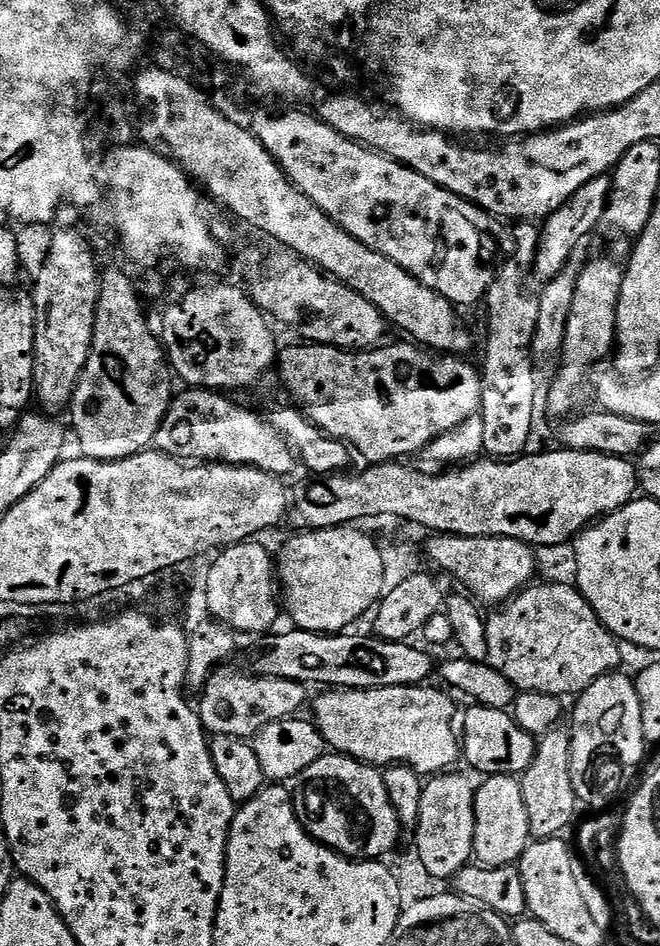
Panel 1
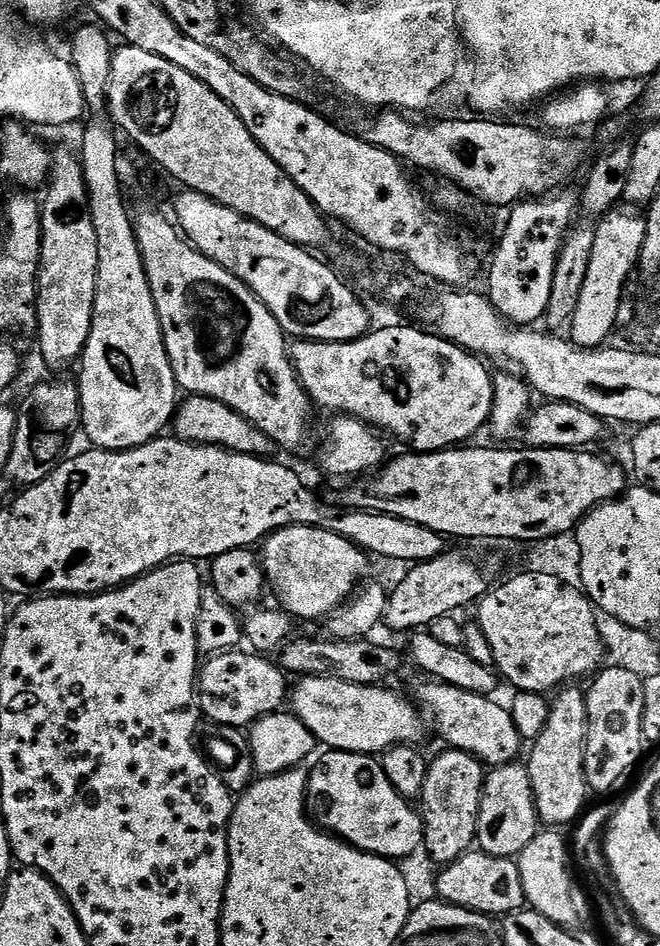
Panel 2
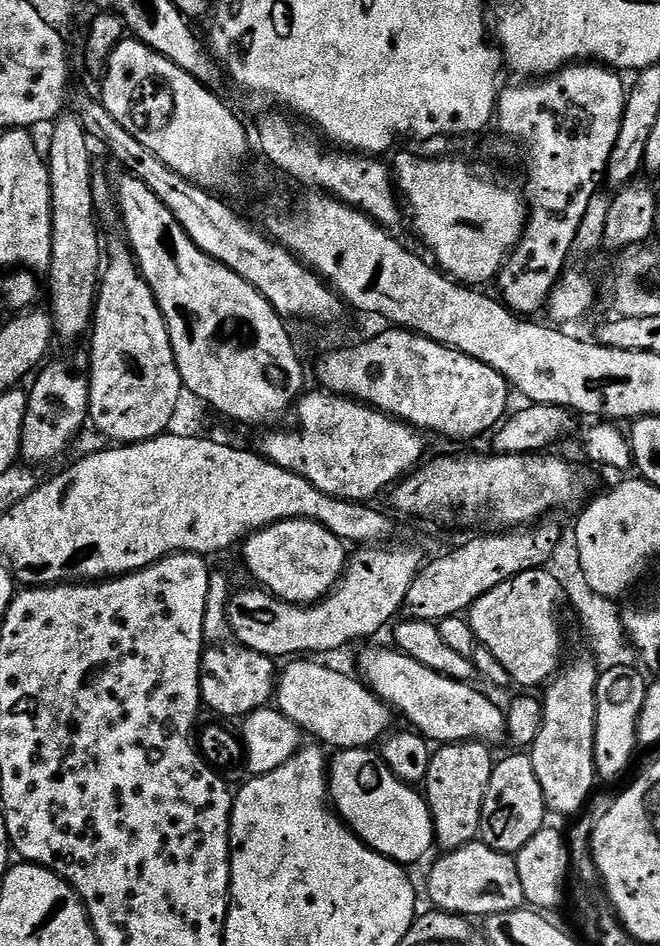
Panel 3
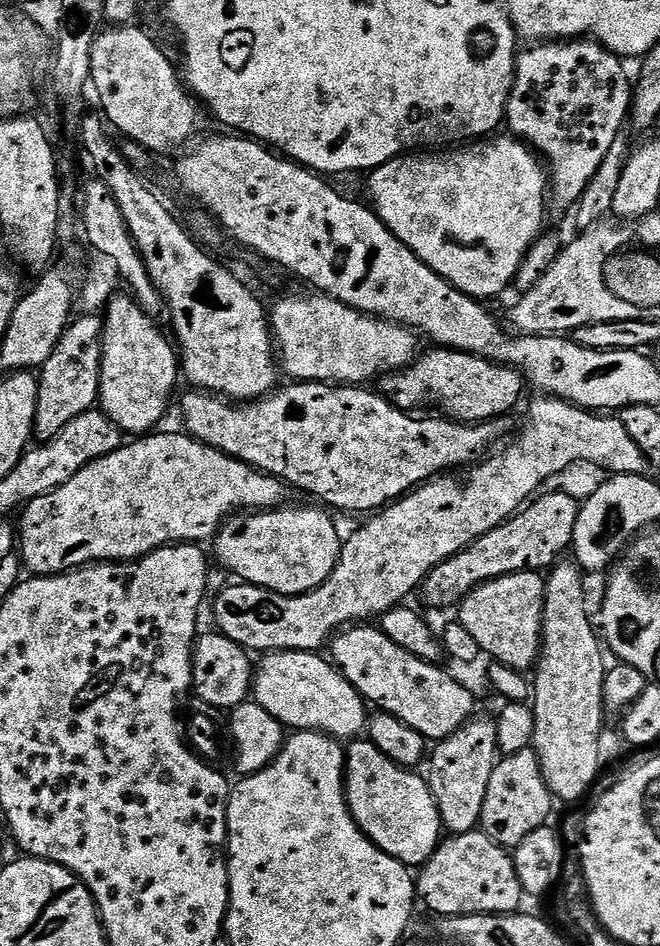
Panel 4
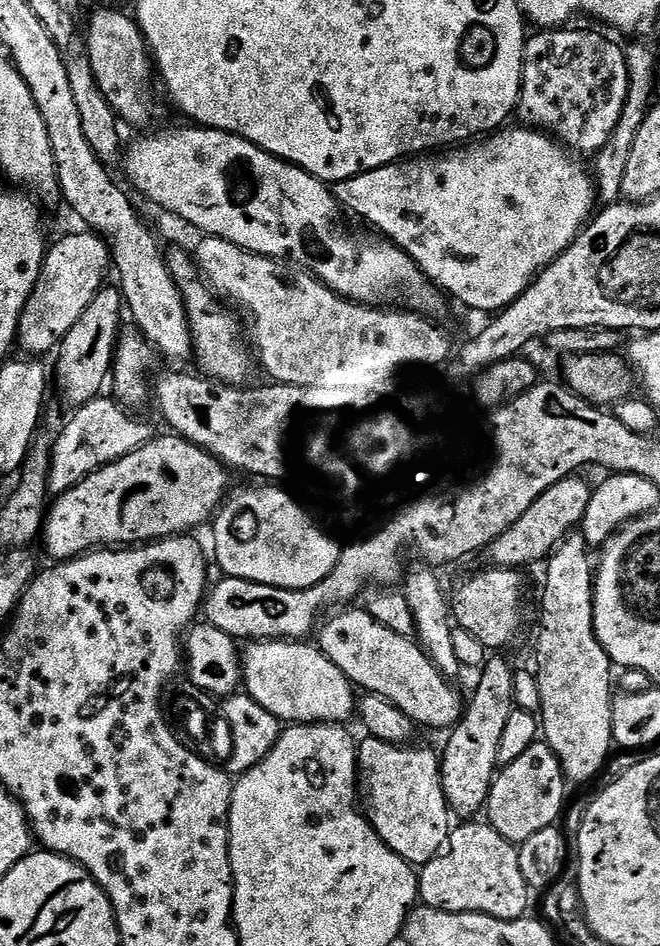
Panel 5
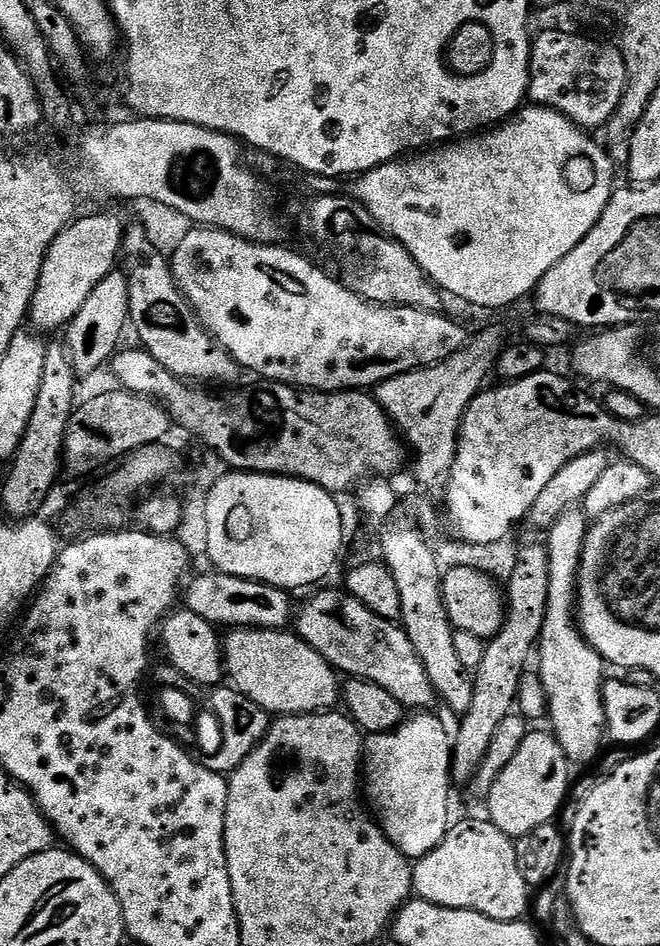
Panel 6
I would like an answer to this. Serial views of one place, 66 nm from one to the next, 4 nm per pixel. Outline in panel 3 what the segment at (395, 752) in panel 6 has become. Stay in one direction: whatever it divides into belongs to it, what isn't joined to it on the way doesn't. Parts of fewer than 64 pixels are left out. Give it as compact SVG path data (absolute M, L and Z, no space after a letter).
M368 748L337 751L328 766L326 791L336 815L367 848L373 848L387 860L409 866L418 863L434 848L432 815L427 799L413 785L396 777L375 751Z

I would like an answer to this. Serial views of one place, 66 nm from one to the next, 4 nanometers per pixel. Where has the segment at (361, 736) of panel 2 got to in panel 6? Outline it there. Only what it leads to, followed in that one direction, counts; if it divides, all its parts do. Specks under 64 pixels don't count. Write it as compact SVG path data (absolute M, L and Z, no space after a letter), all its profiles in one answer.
M238 628L227 633L223 641L224 666L231 687L246 694L269 714L303 716L314 712L326 712L337 707L342 696L342 684L332 665L327 664L305 640L288 630L265 630L263 628Z

